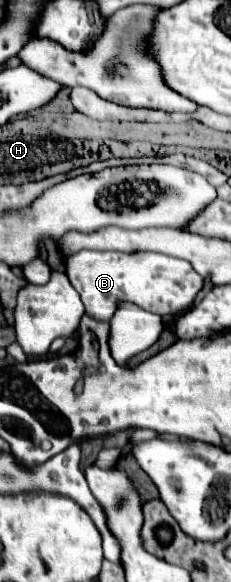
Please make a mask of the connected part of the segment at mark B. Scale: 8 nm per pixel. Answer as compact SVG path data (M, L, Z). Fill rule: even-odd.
M80 251L66 261L66 275L80 293L86 315L96 321L110 321L118 301L132 301L158 315L178 315L186 311L202 289L202 277L188 261L162 253L118 253L118 251Z

